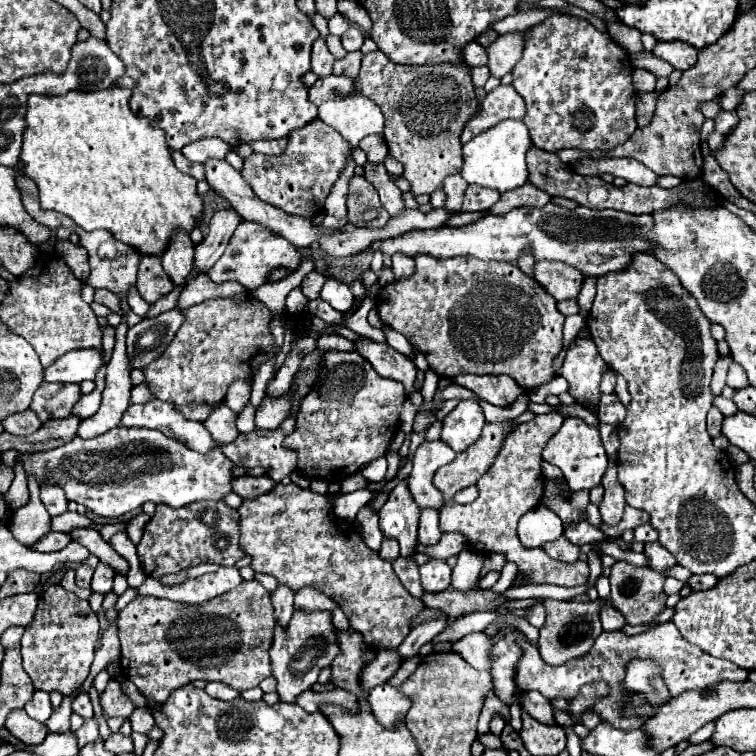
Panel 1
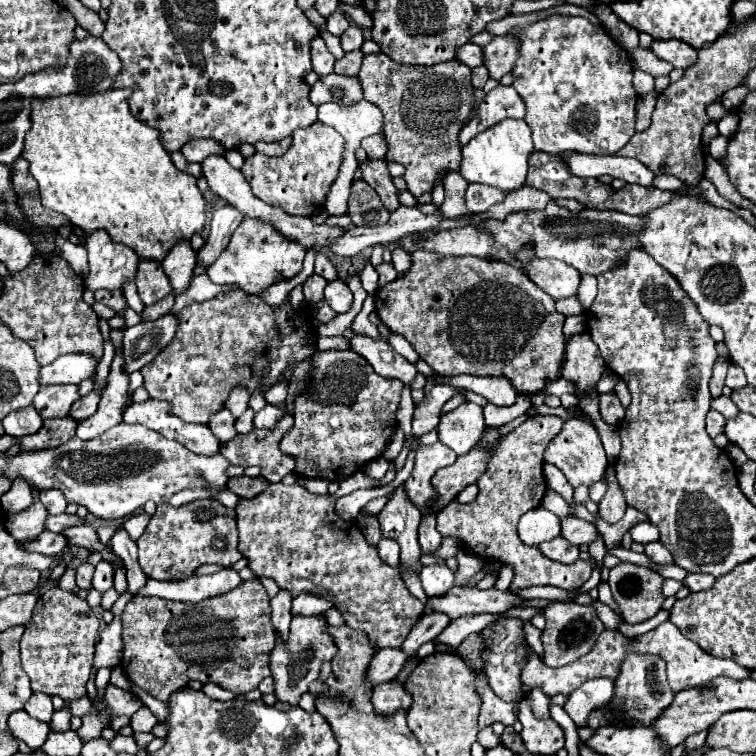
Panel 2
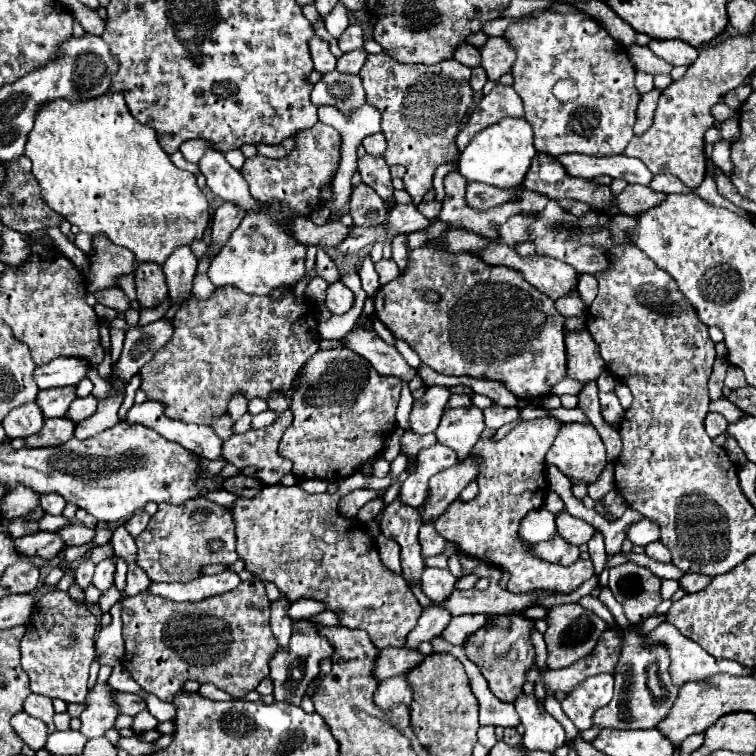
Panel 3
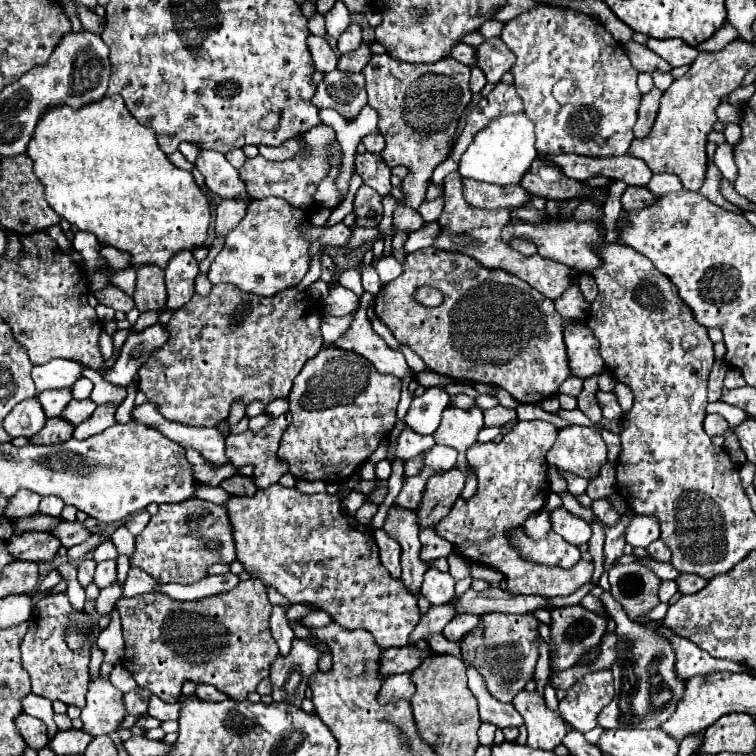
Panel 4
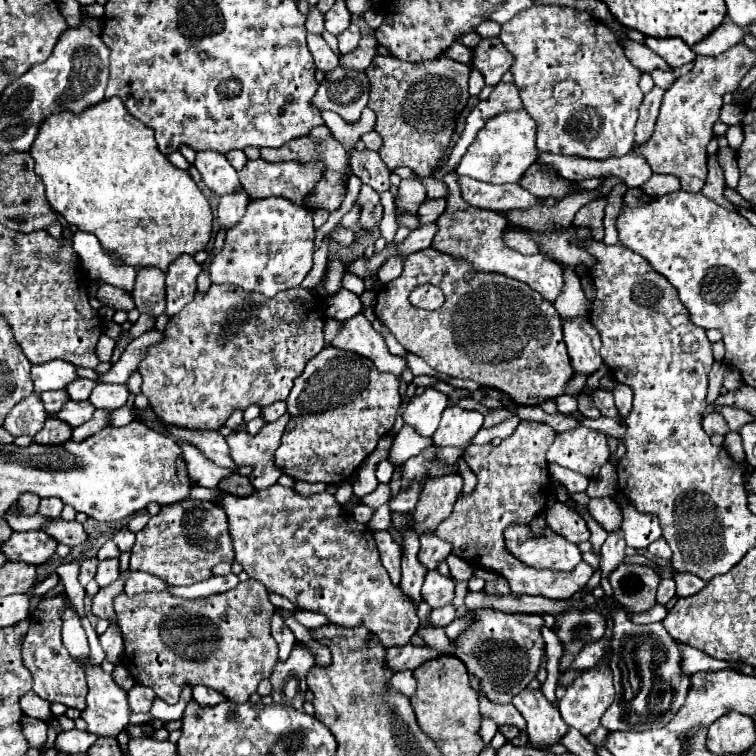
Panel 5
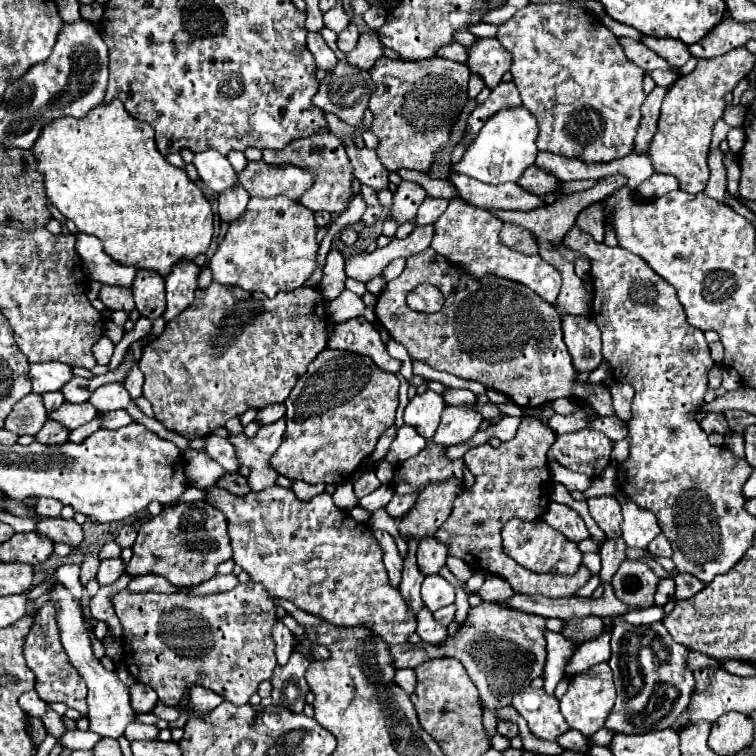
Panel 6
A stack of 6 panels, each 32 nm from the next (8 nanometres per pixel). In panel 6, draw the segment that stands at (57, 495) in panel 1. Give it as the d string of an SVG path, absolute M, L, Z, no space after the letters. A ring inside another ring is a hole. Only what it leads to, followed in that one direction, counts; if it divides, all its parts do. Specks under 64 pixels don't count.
M36 498L34 500L34 510L40 516L60 516L62 504L58 500L52 500L52 498Z

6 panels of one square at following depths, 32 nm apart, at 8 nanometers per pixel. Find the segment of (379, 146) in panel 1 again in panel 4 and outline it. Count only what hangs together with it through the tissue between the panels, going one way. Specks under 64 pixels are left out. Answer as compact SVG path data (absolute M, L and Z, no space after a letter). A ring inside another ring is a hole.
M378 132L368 134L362 142L364 142L364 146L368 152L376 152L376 154L380 154L382 148L384 148L384 138L382 138Z

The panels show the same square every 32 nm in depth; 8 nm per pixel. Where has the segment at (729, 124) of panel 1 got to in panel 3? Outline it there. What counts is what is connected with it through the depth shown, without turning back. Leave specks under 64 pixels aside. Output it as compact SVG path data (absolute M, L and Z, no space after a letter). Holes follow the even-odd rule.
M726 120L726 122L722 122L722 136L724 136L724 140L728 140L728 142L732 142L732 140L736 140L736 136L740 136L740 126L738 126L738 120Z

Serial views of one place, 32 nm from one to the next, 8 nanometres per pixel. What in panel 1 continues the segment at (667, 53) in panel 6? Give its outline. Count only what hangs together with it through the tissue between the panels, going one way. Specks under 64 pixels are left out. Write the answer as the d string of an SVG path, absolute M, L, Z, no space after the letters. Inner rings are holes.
M672 40L670 42L656 42L652 52L658 58L670 62L676 70L682 70L682 72L692 68L696 64L696 56L698 56L696 48L692 48L686 42L678 42L678 40L674 40L674 42Z

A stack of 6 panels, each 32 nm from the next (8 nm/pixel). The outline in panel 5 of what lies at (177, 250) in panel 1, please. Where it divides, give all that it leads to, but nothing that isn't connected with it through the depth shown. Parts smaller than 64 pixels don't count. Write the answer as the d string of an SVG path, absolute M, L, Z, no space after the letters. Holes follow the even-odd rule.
M180 256L172 262L166 272L166 314L168 318L176 316L196 294L196 276L200 274L200 264L192 256Z

